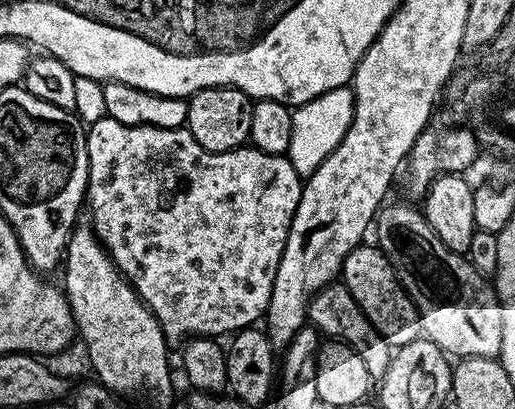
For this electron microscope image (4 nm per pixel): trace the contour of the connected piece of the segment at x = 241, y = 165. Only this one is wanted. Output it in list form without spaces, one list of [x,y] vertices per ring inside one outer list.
[[[107,115],[89,125],[86,133],[86,149],[88,182],[85,203],[88,205],[88,212],[90,208],[89,223],[118,271],[130,281],[138,297],[150,307],[154,317],[158,319],[158,325],[162,327],[162,333],[167,338],[174,336],[222,338],[222,335],[225,337],[227,334],[241,332],[244,328],[257,325],[265,317],[266,307],[272,298],[272,282],[276,278],[276,270],[284,254],[288,230],[292,226],[296,206],[302,197],[304,183],[303,177],[298,175],[286,156],[273,156],[253,146],[234,148],[230,152],[209,152],[199,146],[196,138],[185,127],[153,128],[143,124],[128,126],[124,122],[116,122]]]

